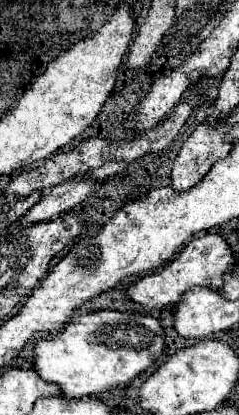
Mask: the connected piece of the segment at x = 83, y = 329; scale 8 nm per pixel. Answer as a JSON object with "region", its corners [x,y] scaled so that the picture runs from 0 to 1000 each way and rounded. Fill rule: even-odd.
{"region":[[[389,749],[305,764],[238,807],[172,817],[146,831],[138,884],[188,918],[238,923],[264,957],[381,957],[548,923],[657,870],[682,836],[690,793],[665,769],[582,754]]]}

